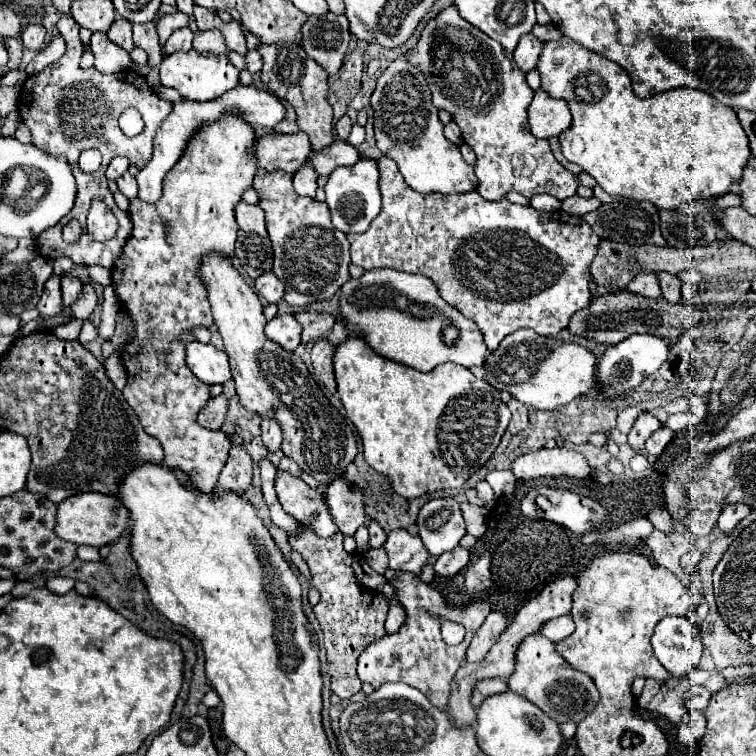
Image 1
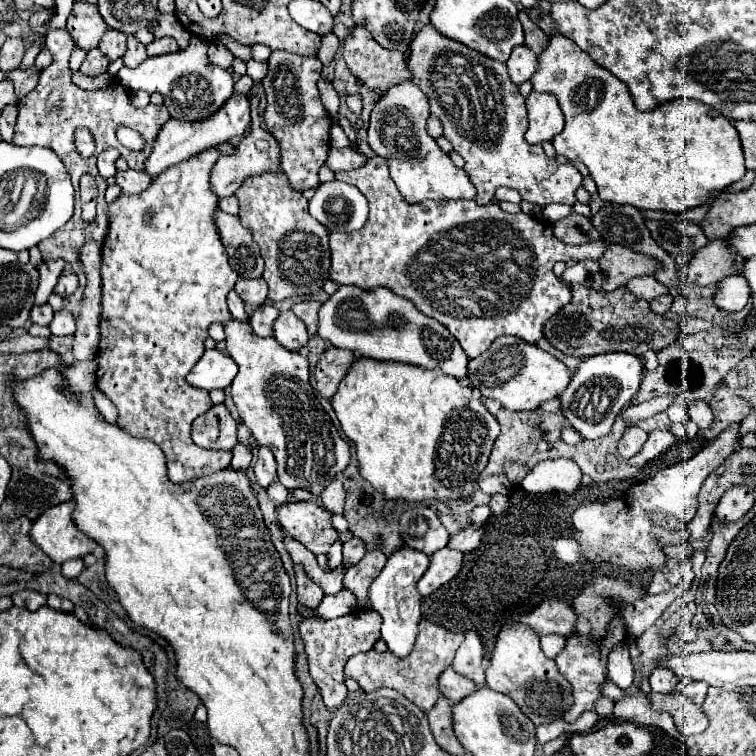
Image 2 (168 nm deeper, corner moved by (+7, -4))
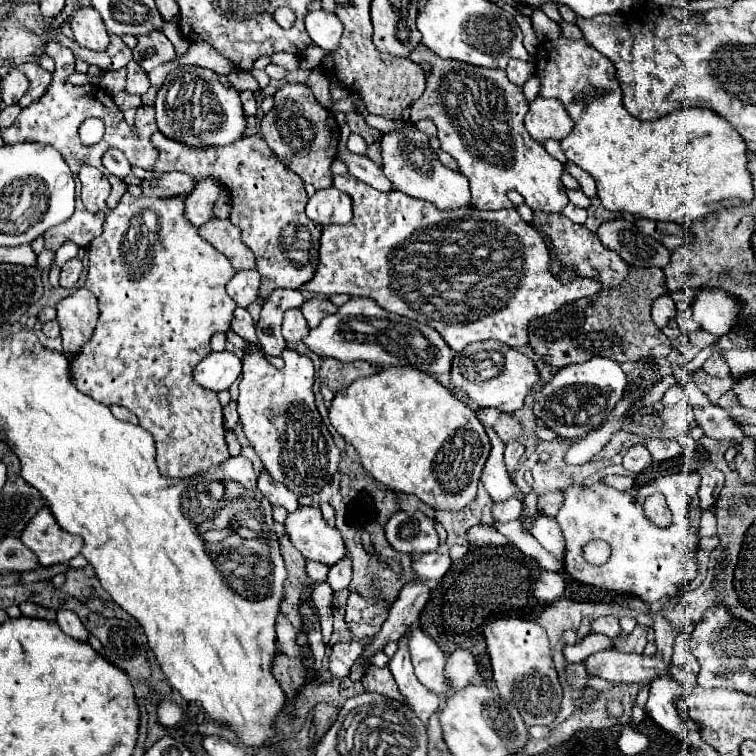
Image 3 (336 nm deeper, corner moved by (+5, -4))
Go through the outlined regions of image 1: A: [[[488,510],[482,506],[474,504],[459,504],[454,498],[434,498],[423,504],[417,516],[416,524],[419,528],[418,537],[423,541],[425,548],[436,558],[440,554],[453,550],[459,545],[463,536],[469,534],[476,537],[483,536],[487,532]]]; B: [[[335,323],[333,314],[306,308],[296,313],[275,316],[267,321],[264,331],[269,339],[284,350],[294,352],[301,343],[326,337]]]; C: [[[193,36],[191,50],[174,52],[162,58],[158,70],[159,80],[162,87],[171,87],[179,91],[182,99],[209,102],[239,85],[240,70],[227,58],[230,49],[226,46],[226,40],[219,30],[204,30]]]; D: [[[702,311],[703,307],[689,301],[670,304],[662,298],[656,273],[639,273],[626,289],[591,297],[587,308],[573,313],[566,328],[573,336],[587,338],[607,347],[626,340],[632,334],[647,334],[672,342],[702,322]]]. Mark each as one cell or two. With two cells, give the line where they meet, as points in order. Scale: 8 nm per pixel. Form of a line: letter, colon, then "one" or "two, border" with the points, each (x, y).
A: two, border (460, 504), (459, 508), (466, 533)
B: two, border (294, 313), (294, 317), (301, 326), (300, 338), (302, 342)
C: two, border (191, 47), (198, 51), (210, 51), (226, 55)
D: two, border (626, 289), (647, 297), (661, 297)

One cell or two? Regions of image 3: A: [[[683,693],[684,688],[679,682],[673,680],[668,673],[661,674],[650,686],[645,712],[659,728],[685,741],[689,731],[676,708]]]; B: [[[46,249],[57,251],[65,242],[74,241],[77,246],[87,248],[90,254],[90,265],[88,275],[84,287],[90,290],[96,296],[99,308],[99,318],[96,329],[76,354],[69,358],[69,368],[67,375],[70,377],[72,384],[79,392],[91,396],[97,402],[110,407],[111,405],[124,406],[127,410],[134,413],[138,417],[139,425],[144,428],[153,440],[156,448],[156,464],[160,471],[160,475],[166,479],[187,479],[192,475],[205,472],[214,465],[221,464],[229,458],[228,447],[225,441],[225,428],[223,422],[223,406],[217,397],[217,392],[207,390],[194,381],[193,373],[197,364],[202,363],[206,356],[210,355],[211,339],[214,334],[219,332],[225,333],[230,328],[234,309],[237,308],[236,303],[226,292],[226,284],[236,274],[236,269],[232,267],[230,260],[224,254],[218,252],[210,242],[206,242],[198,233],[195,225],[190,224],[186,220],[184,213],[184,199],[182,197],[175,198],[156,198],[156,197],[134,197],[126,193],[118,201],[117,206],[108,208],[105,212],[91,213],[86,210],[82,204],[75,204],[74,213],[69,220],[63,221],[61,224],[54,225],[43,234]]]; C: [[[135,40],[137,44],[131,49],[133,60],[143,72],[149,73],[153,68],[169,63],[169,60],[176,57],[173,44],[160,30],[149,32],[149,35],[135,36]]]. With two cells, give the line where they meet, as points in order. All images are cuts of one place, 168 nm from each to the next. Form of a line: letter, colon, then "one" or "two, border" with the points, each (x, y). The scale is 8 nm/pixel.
A: one
B: two, border (105, 212), (102, 231), (89, 242), (88, 248)
C: one

